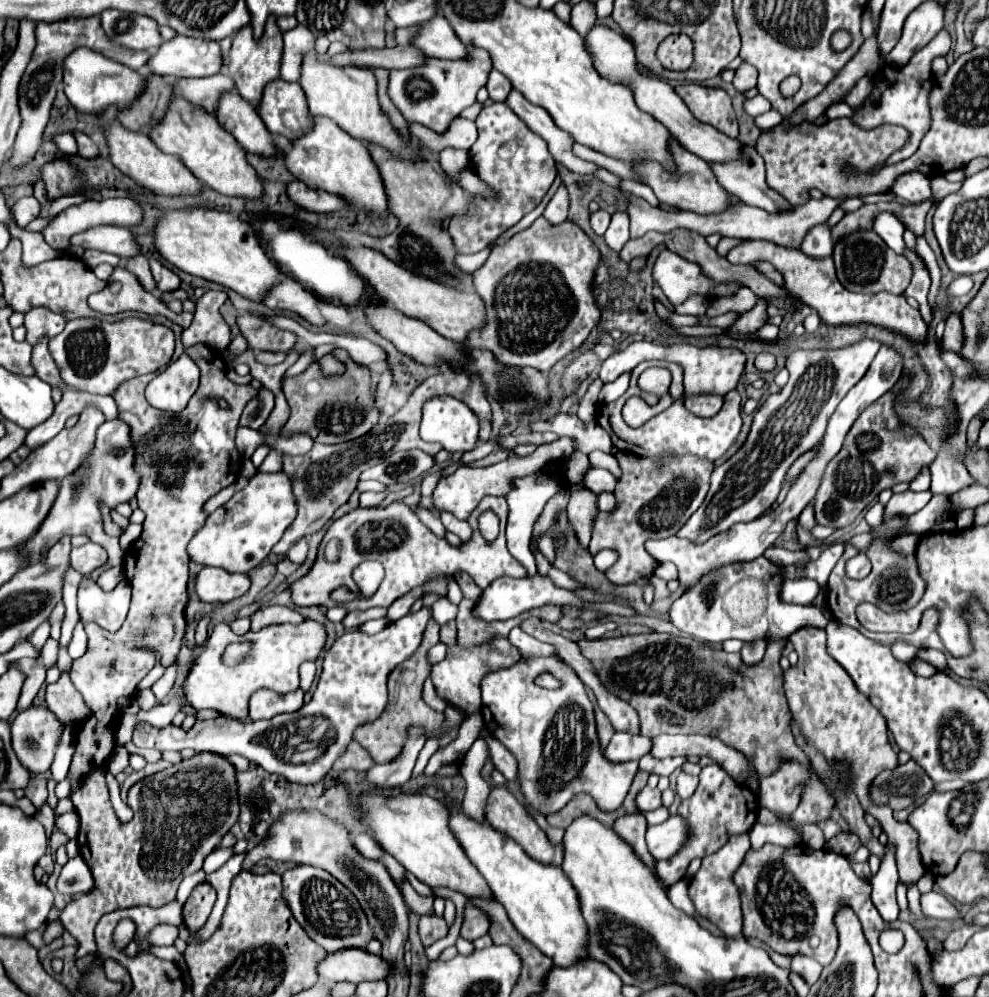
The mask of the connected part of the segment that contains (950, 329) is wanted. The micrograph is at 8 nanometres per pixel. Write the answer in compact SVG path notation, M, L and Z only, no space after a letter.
M951 314L945 324L945 334L939 344L939 350L957 352L959 344L963 342L963 328L959 328L959 314Z

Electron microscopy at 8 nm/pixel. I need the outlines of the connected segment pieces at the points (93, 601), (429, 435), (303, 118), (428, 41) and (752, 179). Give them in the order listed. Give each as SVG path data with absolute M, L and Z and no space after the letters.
M83 576L77 590L77 610L83 622L95 622L101 628L117 632L123 624L131 602L131 586L127 580L115 592L103 592L97 582Z
M437 396L423 404L421 438L439 442L449 452L467 452L477 444L479 418L453 396Z
M281 78L265 86L257 114L271 134L281 134L289 140L307 132L307 116L311 116L303 88L297 82L285 82Z
M437 14L433 20L421 24L421 32L415 36L413 46L423 48L423 52L427 52L431 58L469 60L467 48L459 44L459 38L455 32L451 32L447 20L443 20L443 14Z
M739 112L737 118L743 118L743 152L741 152L741 158L739 160L733 160L733 162L725 162L725 164L709 164L711 166L711 172L715 174L717 182L733 196L737 196L743 204L749 204L749 206L757 206L757 208L763 208L767 212L785 212L789 208L787 200L783 200L783 196L779 196L775 190L767 188L767 182L765 182L765 166L763 166L763 158L757 154L755 150L755 142L759 138L759 128L753 126L753 120L745 114Z

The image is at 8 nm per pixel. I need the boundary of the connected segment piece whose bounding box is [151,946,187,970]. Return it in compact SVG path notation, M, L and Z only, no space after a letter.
M155 946L151 948L151 952L157 956L157 958L163 958L163 960L169 960L173 964L177 964L181 970L185 970L185 960L183 960L183 954L175 948L175 946Z

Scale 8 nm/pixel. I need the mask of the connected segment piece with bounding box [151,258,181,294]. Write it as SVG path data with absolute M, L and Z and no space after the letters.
M151 258L151 272L153 272L153 278L157 282L157 290L163 294L163 292L173 292L179 288L181 280L177 274L173 274L169 268L165 268L161 262L153 260Z

